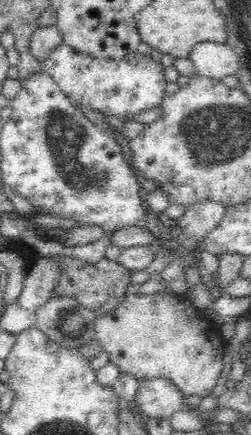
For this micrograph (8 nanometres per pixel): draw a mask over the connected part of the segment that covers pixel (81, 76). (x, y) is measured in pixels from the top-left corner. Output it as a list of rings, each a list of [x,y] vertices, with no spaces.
[[[62,43],[42,63],[44,70],[75,106],[113,115],[114,119],[123,122],[133,121],[142,111],[158,108],[166,97],[165,67],[149,55],[134,52],[119,60],[94,58],[88,54],[82,57]]]

